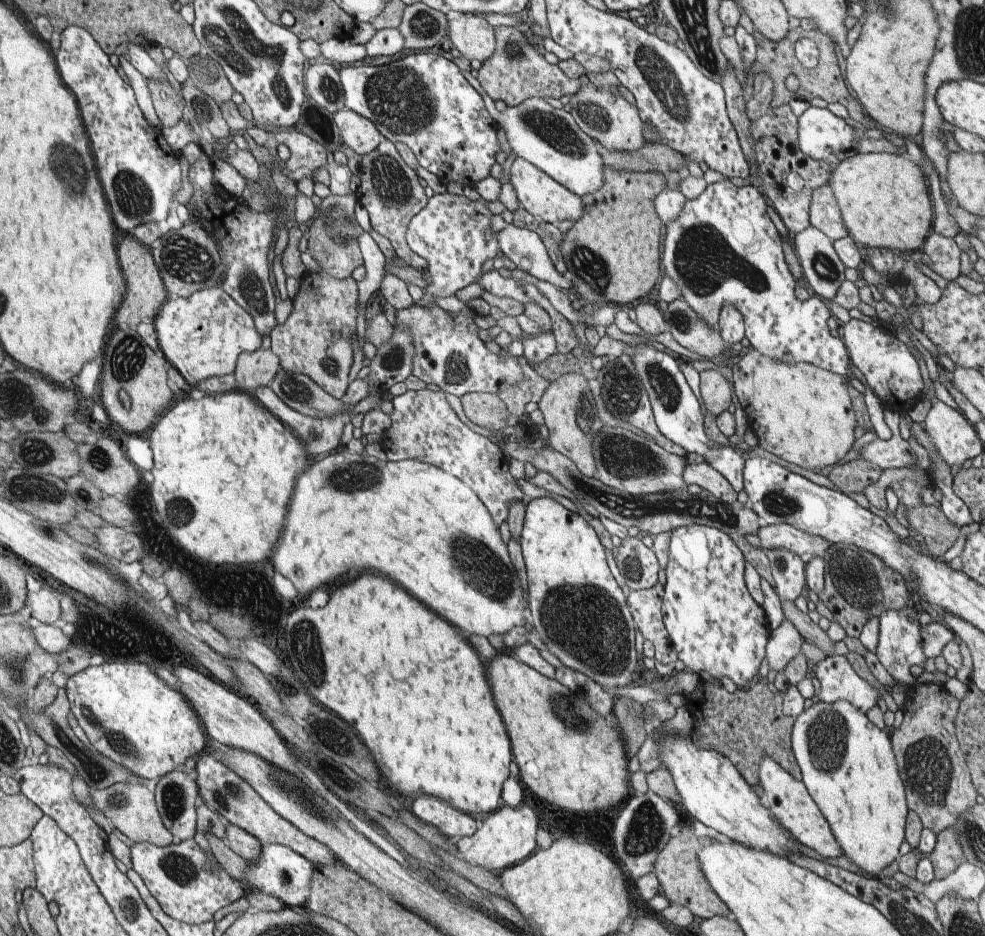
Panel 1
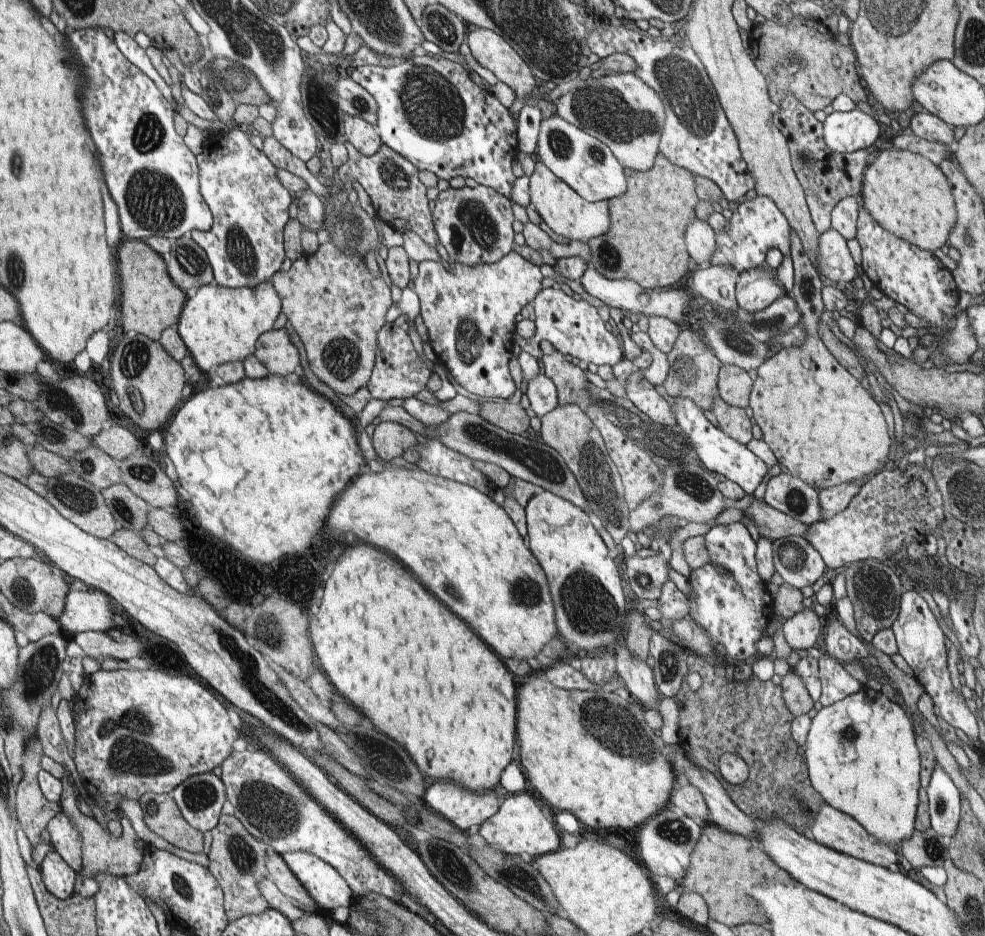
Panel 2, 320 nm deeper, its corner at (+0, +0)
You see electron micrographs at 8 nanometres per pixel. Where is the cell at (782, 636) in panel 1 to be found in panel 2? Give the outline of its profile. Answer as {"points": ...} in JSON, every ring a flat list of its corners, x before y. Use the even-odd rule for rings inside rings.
{"points":[[810,608,802,609,783,623,783,632,792,650,812,648,818,642,818,636,824,633,823,618]]}

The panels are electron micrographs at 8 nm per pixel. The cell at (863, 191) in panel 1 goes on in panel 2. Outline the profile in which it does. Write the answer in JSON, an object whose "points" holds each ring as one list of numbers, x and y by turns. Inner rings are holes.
{"points":[[896,147,873,154,863,174,860,205,870,211,884,230,930,252,948,244,951,230,957,221,952,187,940,167,921,154]]}

